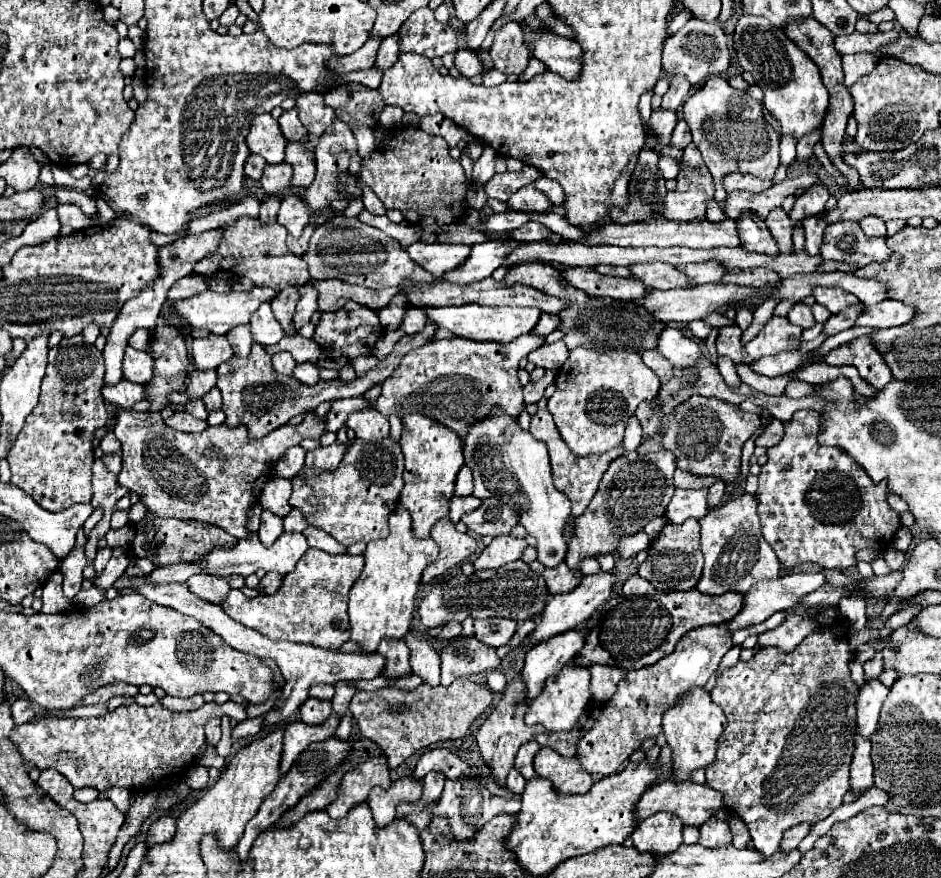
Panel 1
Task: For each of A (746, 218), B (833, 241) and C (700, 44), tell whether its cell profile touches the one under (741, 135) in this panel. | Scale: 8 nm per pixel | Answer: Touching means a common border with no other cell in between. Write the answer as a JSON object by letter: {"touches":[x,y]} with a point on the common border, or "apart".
{"A":"apart","B":"apart","C":{"touches":[708,78]}}

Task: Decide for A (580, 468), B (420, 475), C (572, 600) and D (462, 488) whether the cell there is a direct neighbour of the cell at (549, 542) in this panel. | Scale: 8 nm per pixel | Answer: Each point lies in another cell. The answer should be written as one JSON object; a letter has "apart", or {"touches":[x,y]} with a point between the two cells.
{"A":{"touches":[551,471]},"B":{"touches":[462,453]},"C":"apart","D":{"touches":[471,477]}}

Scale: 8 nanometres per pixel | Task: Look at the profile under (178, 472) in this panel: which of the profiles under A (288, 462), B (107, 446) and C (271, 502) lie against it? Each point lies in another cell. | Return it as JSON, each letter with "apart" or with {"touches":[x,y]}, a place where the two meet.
{"A":{"touches":[282,456]},"B":{"touches":[117,439]},"C":{"touches":[263,487]}}

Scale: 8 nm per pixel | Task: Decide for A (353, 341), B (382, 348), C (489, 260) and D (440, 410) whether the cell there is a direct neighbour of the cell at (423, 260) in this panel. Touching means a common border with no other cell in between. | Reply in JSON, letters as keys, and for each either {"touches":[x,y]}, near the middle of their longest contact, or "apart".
{"A":"apart","B":"apart","C":{"touches":[457,265]},"D":"apart"}

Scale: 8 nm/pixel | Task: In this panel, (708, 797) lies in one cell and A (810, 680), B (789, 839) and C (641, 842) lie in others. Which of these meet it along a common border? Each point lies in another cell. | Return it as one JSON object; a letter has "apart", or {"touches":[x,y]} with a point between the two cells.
{"A":{"touches":[718,793]},"B":"apart","C":{"touches":[662,812]}}

